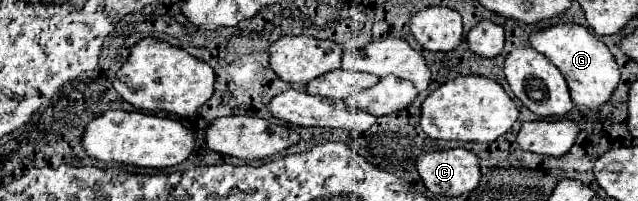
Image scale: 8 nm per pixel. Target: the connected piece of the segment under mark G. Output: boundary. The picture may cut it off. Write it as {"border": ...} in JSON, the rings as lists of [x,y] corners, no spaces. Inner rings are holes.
{"border":[[[558,23],[558,25],[550,25],[546,29],[532,31],[530,45],[538,53],[548,57],[560,69],[560,73],[564,75],[564,79],[570,87],[572,101],[580,109],[582,107],[598,109],[604,101],[610,99],[612,91],[616,89],[616,85],[620,81],[620,71],[618,71],[618,65],[616,65],[610,49],[582,25]]]}

